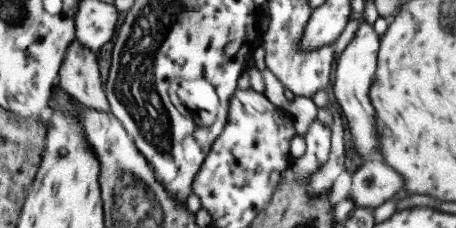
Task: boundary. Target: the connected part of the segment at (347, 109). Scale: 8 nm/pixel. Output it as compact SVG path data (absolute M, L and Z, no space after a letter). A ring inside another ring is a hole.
M360 18L359 27L353 33L353 39L347 43L344 51L336 59L335 73L333 73L333 95L341 109L343 117L347 120L347 127L355 150L361 154L378 153L377 131L375 131L375 113L369 103L368 86L371 84L376 66L376 56L380 37L375 34L372 27Z

